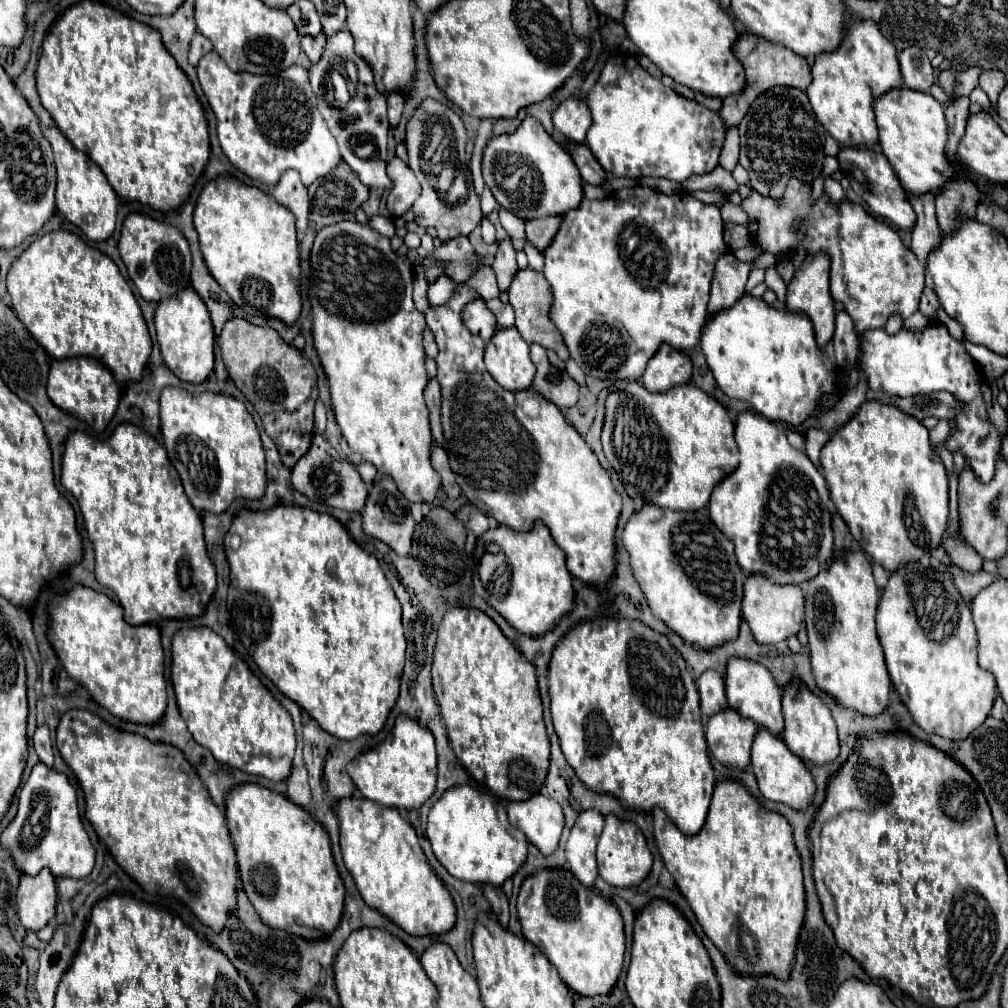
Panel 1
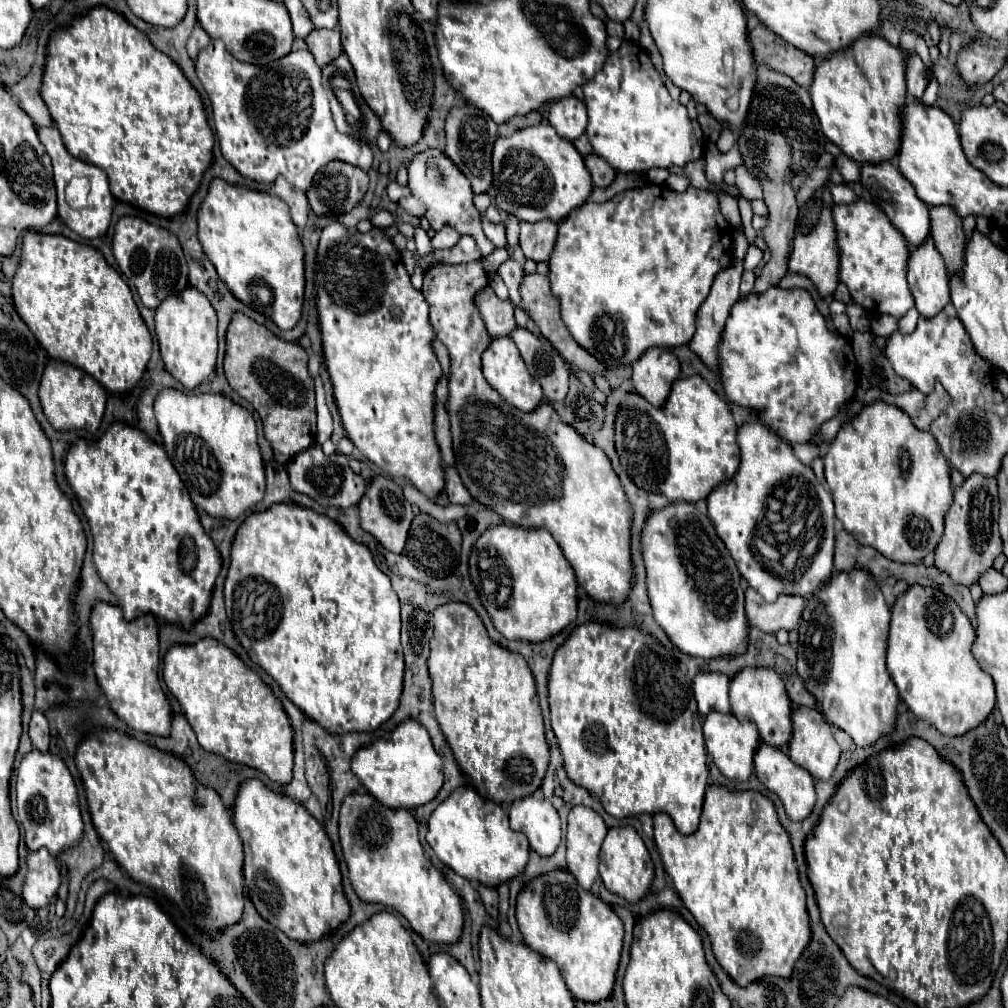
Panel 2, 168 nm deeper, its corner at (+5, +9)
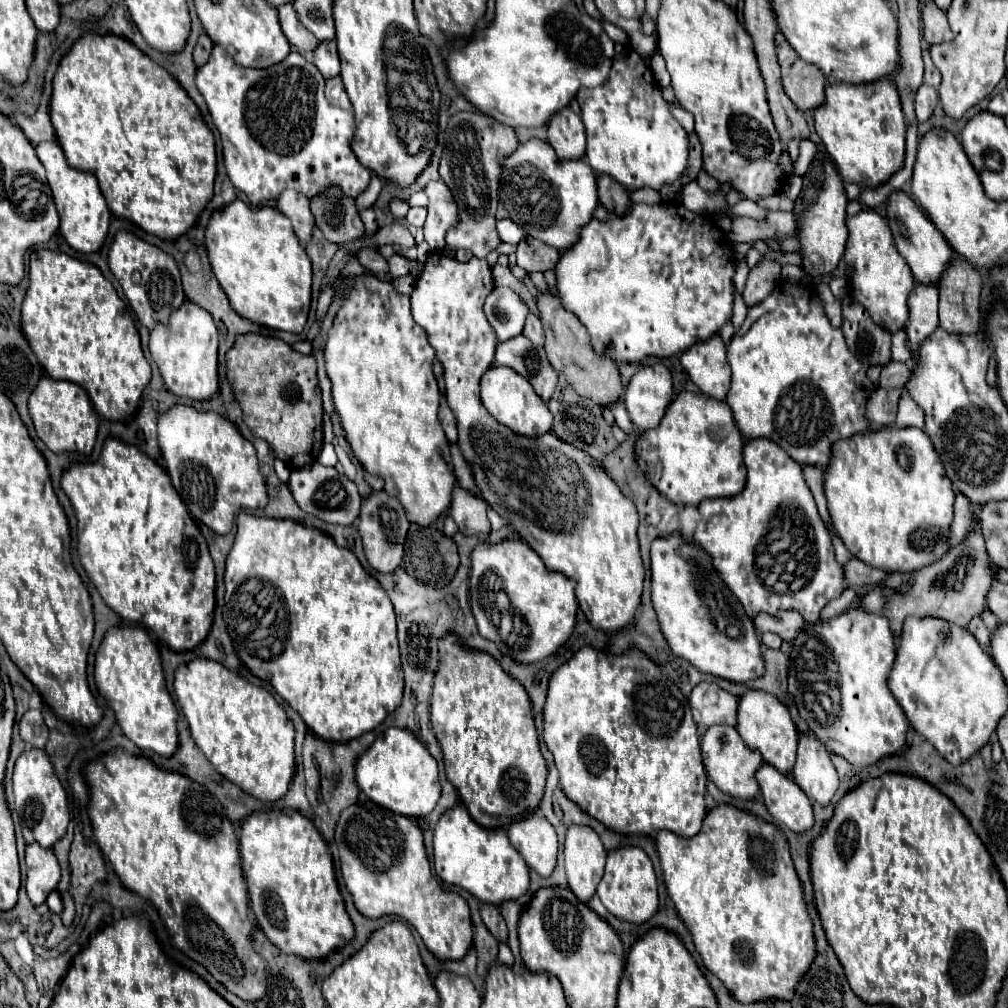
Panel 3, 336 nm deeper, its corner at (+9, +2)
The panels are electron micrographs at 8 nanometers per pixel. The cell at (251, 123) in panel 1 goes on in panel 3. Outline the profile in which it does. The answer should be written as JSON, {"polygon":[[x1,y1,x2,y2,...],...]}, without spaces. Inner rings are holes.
{"polygon":[[214,47,206,65,196,71,196,85,206,99,212,121,220,131,224,167,232,185,242,191,250,203,260,205,276,199,284,189,294,189,308,199,332,181,340,183,342,191,350,197,358,197,370,183,370,169,364,167,352,151,350,139,354,137,354,115,330,105,324,97,324,77,318,73,312,61,292,51,282,63,268,69,244,69,238,67,224,47]]}

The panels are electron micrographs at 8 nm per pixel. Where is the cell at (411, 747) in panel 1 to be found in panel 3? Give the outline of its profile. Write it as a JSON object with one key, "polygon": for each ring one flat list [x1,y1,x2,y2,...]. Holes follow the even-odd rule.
{"polygon":[[388,729,356,763,356,783,368,799,406,817,428,815,442,793,438,779,438,763,428,749,406,729]]}

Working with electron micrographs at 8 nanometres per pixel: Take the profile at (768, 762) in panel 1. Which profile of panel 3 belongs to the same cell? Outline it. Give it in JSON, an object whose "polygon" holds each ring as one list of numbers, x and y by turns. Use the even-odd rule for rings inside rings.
{"polygon":[[764,763,756,771,756,781,760,785,766,809,778,825,784,825,796,833,802,833,814,825,810,799,806,799,806,793,788,775]]}

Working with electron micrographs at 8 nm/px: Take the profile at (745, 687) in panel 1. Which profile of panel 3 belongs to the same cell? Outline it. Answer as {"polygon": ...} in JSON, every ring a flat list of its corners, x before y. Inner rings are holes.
{"polygon":[[746,691,738,701,738,733,750,745,750,749,758,749,764,757,764,763,774,765,782,773,790,773,790,767,796,759,798,731,790,719,788,709,778,701,776,695,766,691]]}

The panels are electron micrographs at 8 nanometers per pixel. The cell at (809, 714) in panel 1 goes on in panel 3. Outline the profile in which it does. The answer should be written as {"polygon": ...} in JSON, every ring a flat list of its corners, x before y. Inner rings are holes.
{"polygon":[[802,733,798,739,798,759,792,767,792,779,816,803,828,805,838,789,838,773,826,747,814,737]]}

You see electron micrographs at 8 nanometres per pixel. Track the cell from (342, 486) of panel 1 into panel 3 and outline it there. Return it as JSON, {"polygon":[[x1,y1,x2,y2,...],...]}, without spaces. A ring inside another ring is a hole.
{"polygon":[[312,463,310,467,294,469,290,473,290,491,300,505,302,511,328,521,328,523,338,523,338,525,352,525,354,519,360,513,360,503,362,497,358,493,358,487,354,481,350,481,346,475,340,475,334,467,324,467,320,463]]}

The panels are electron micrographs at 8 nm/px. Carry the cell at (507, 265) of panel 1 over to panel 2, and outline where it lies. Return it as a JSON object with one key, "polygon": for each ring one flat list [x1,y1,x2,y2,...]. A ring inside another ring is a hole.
{"polygon":[[510,258,508,262,504,262,504,264,498,268,498,274,502,276,504,284,506,284,508,290,510,290,510,300,512,300,512,304,514,304,516,308,524,310,524,308,522,308,522,300,520,300,520,282,522,282,524,270,520,268,520,264]]}

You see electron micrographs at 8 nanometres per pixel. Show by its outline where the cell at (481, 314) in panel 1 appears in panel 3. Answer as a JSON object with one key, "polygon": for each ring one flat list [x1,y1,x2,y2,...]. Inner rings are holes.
{"polygon":[[496,287,488,295,484,311,498,341,506,341,522,333,526,319,526,305,518,299,518,295,512,289]]}

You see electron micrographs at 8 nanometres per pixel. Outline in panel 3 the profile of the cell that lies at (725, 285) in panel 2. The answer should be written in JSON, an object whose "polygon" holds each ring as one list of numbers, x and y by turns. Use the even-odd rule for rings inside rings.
{"polygon":[[720,335,696,343,680,357,682,367,702,393,718,401,726,399,730,387,730,365,726,361,726,345]]}

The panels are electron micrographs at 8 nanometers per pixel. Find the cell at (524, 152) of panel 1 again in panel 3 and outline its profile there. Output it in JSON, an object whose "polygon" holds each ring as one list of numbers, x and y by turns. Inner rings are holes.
{"polygon":[[530,139,500,163,500,199,510,219,524,231,558,251,568,249,580,233,580,227,592,219,598,205,596,173,582,159,556,157,550,143]]}

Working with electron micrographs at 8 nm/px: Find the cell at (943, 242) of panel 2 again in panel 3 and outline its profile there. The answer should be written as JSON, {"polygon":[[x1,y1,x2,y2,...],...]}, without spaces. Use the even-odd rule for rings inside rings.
{"polygon":[[958,253,952,255,940,283,940,327,950,333,966,333,974,335,980,329,980,291,982,291,982,277,980,273]]}

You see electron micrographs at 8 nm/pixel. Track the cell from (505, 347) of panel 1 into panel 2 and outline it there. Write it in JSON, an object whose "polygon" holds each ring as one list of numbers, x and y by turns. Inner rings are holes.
{"polygon":[[500,338,500,340,492,340,490,348,482,354,482,372,484,378,488,380,488,384,514,408,522,410,522,412,532,412,534,408,538,408,540,402,544,402,542,396,542,388,536,384,536,380,528,374,526,364,518,352,518,348,514,346,514,342,510,338]]}

